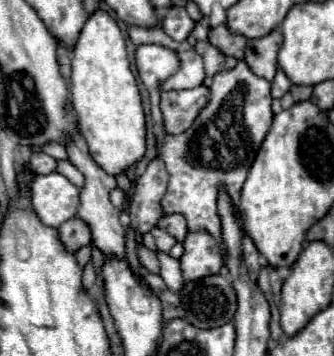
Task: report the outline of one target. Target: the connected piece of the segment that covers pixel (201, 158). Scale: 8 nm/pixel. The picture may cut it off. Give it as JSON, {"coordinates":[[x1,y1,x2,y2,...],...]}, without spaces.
{"coordinates":[[239,60,235,68,215,74,211,100,195,124,179,136,167,134,159,148,159,158,169,172,167,194,161,200,165,214,179,212,187,218,189,230,207,230,221,240,221,220,215,204,217,192,225,186,237,206,241,186,273,120,269,88,271,82,255,76,243,60]]}

